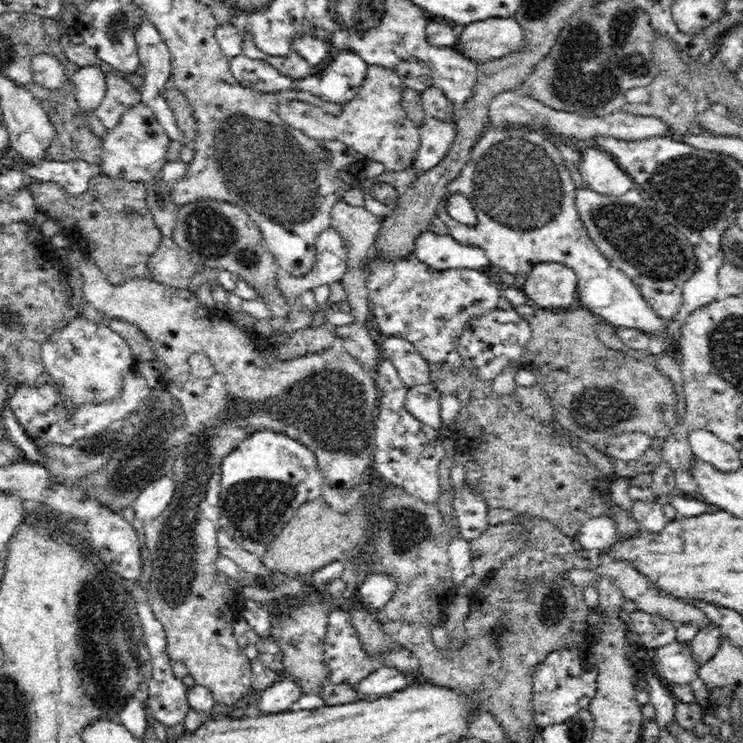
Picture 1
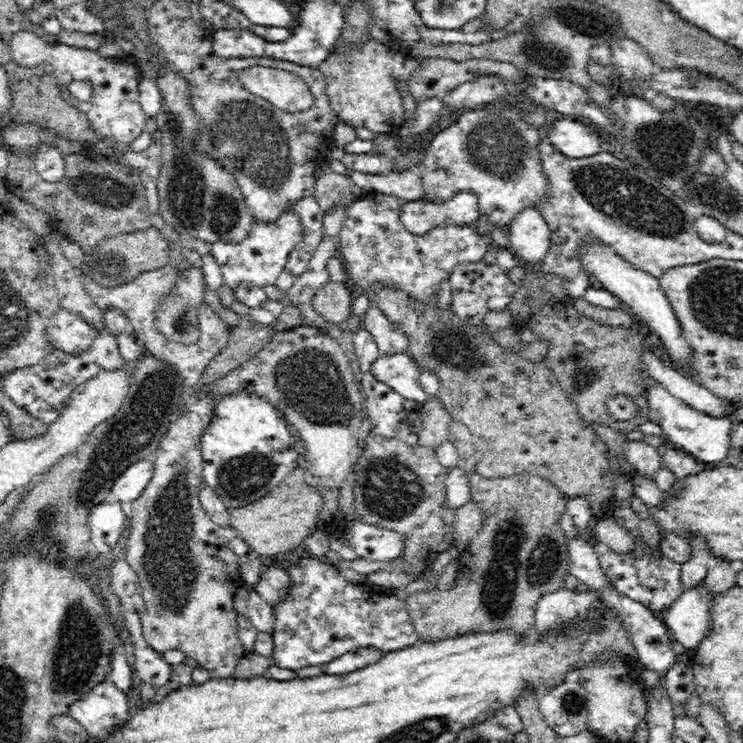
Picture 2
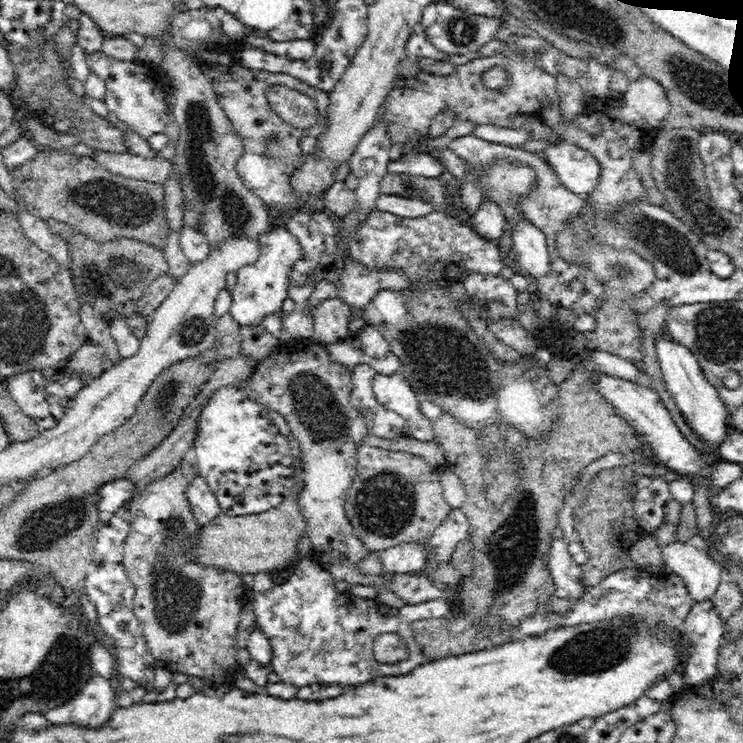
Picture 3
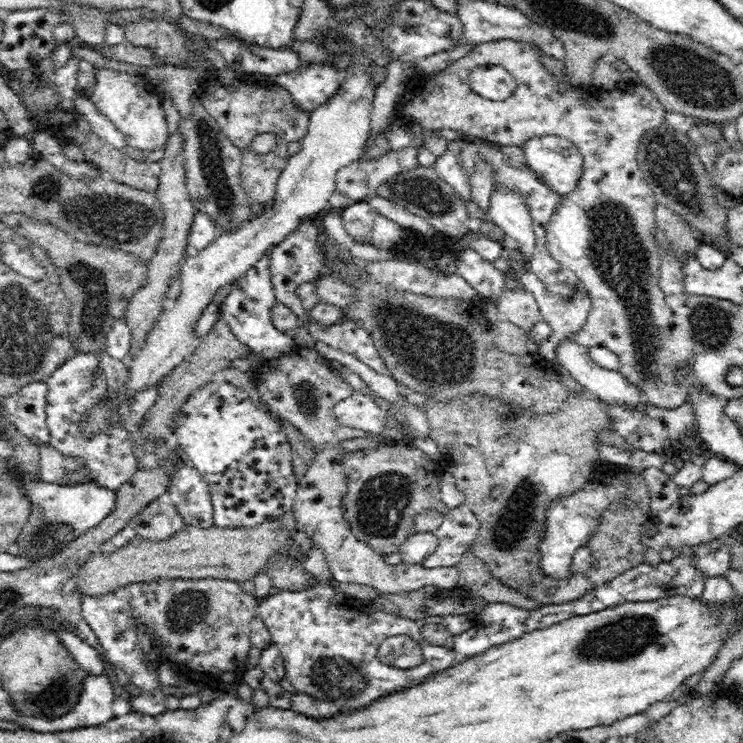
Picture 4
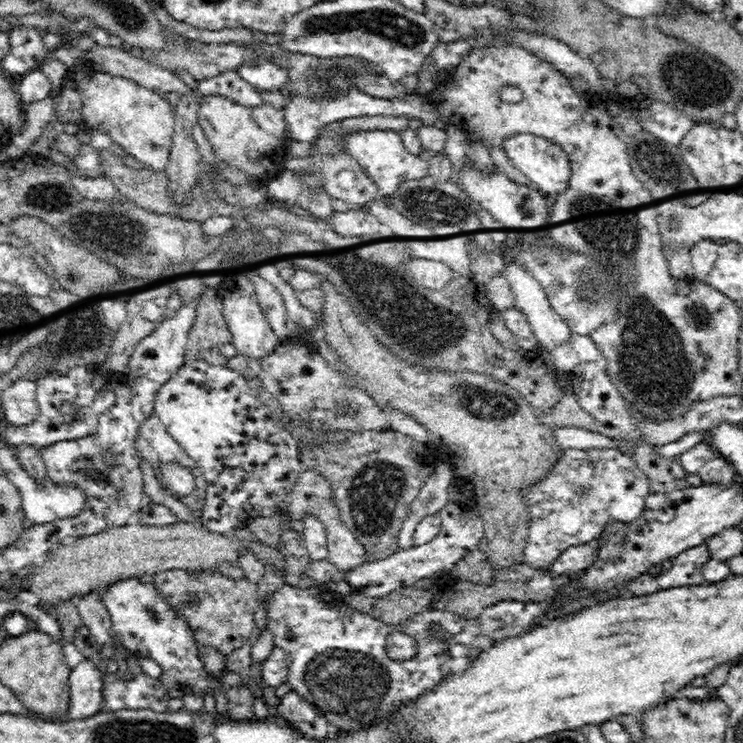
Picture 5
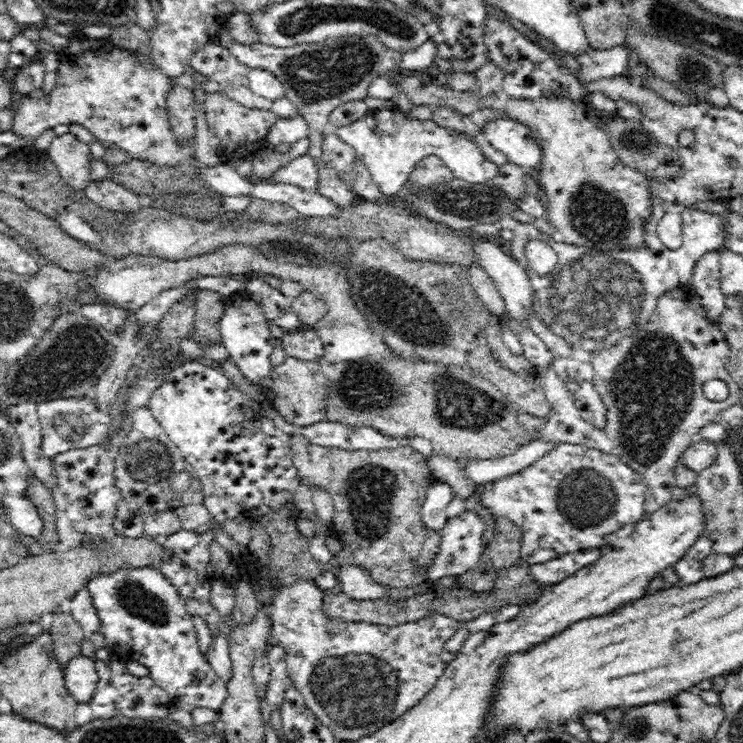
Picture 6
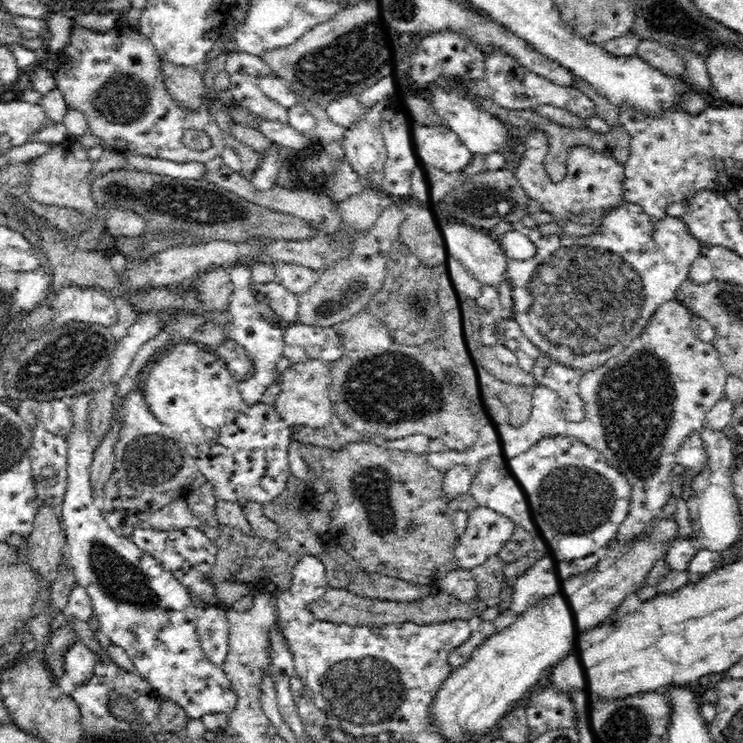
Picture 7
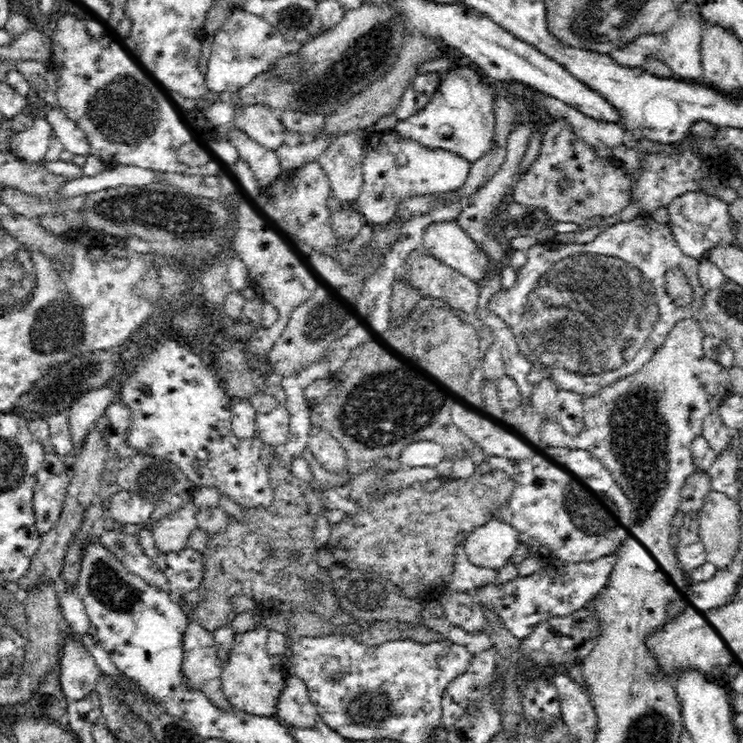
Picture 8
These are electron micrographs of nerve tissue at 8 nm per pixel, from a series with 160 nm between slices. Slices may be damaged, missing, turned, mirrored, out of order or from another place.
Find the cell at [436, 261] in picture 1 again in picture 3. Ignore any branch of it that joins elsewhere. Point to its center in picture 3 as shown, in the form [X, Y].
[490, 222]

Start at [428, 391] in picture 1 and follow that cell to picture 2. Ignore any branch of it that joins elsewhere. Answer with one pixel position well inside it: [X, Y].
[399, 372]

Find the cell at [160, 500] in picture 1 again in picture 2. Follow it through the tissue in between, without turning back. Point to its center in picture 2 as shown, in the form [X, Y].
[131, 485]

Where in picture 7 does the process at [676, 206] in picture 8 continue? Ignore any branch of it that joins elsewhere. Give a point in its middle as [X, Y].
[710, 218]

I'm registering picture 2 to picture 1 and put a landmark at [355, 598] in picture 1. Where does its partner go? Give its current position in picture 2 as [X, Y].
[351, 568]

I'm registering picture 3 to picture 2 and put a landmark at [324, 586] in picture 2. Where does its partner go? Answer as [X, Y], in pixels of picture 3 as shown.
[323, 606]

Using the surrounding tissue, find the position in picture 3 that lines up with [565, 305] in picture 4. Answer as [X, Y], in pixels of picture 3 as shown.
[566, 305]

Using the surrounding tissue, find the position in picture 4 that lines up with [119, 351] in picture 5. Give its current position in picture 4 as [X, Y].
[122, 364]

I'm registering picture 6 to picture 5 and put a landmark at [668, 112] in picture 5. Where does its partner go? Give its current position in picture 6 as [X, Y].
[666, 104]

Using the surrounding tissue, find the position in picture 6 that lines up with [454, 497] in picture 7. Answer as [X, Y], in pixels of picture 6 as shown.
[443, 500]

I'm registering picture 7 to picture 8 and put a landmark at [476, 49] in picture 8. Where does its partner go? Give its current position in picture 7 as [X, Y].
[470, 33]

